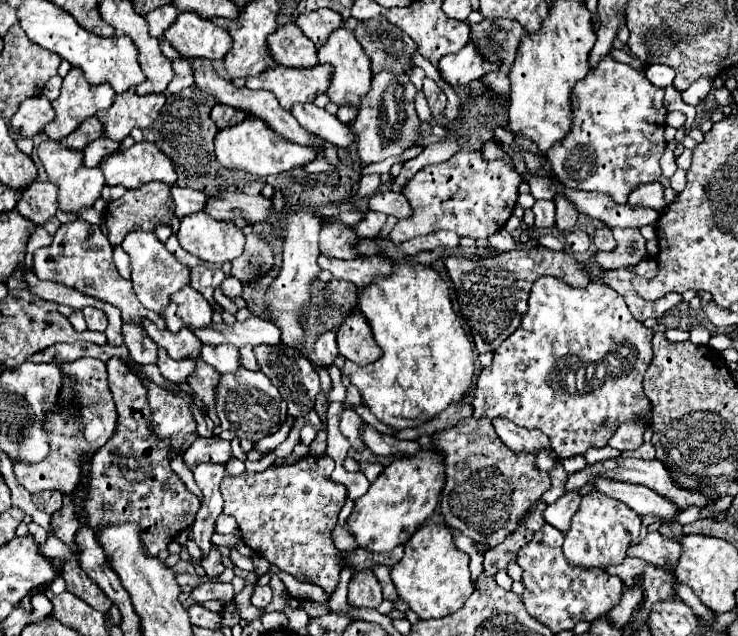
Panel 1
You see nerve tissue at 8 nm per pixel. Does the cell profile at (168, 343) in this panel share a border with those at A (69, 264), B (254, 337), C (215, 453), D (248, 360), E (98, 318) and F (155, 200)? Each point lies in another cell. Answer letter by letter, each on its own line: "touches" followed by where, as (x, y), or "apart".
A: touches (152, 322)
B: touches (196, 336)
C: apart
D: apart
E: apart
F: apart

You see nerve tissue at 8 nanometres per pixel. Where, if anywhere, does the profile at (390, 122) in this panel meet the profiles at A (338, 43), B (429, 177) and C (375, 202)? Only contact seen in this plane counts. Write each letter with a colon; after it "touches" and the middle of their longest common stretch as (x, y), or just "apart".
A: touches (368, 90)
B: apart
C: apart

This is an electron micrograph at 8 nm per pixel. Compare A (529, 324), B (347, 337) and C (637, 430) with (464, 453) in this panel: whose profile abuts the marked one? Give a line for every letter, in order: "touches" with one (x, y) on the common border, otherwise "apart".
A: touches (482, 416)
B: apart
C: apart

